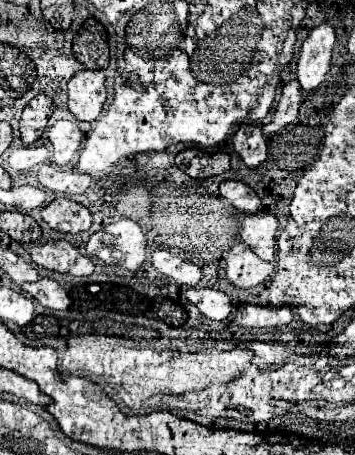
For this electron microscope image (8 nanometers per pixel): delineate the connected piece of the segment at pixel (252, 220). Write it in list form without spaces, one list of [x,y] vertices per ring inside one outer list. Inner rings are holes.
[[[265,212],[245,216],[241,224],[241,242],[245,242],[261,260],[271,262],[277,240],[277,218]]]

